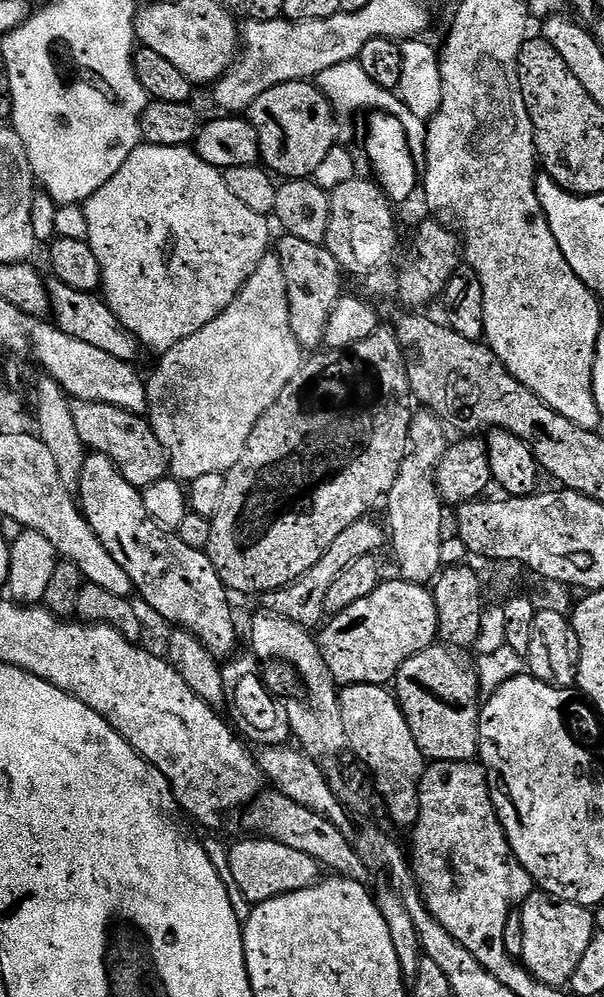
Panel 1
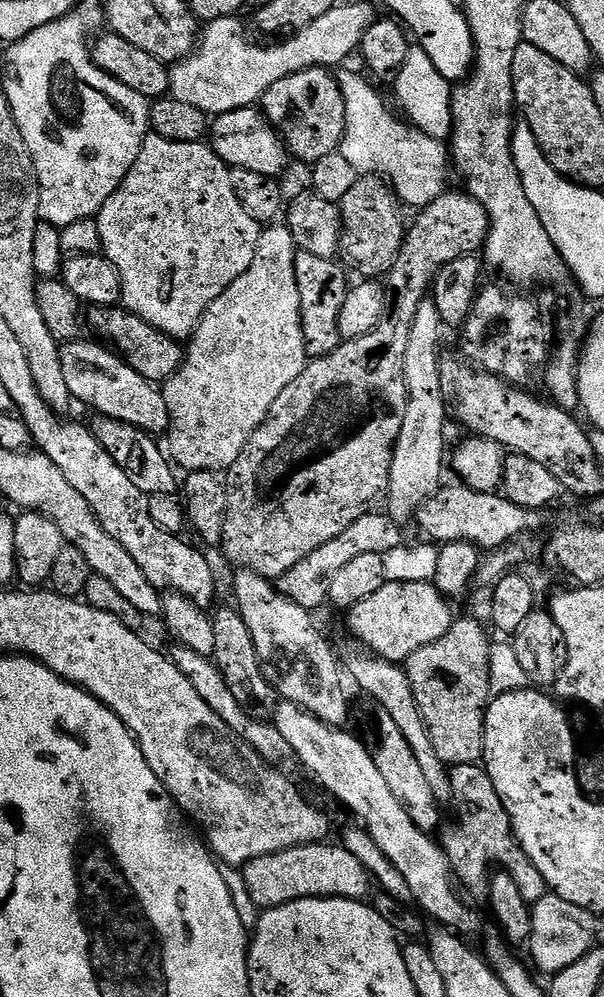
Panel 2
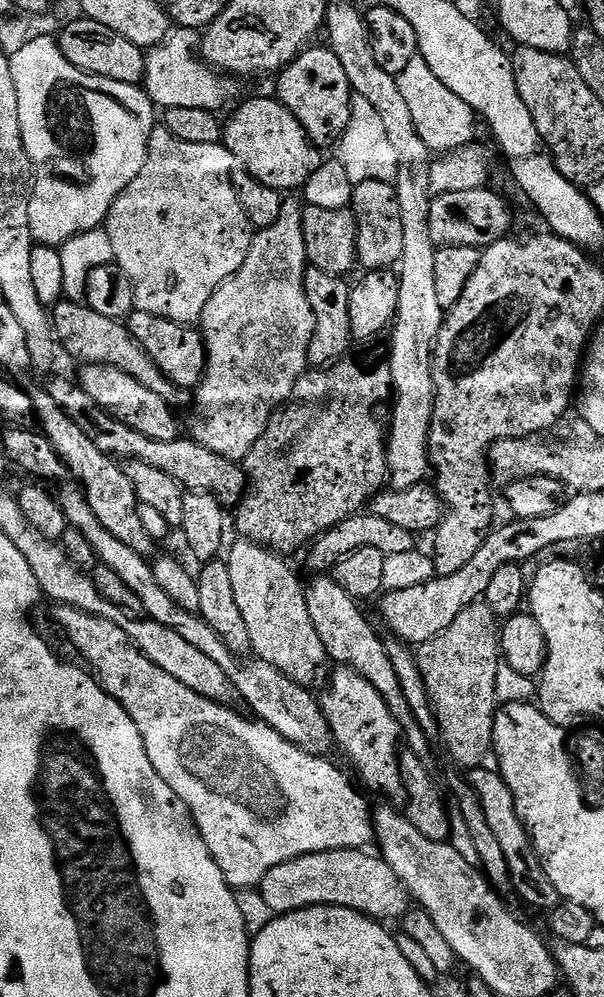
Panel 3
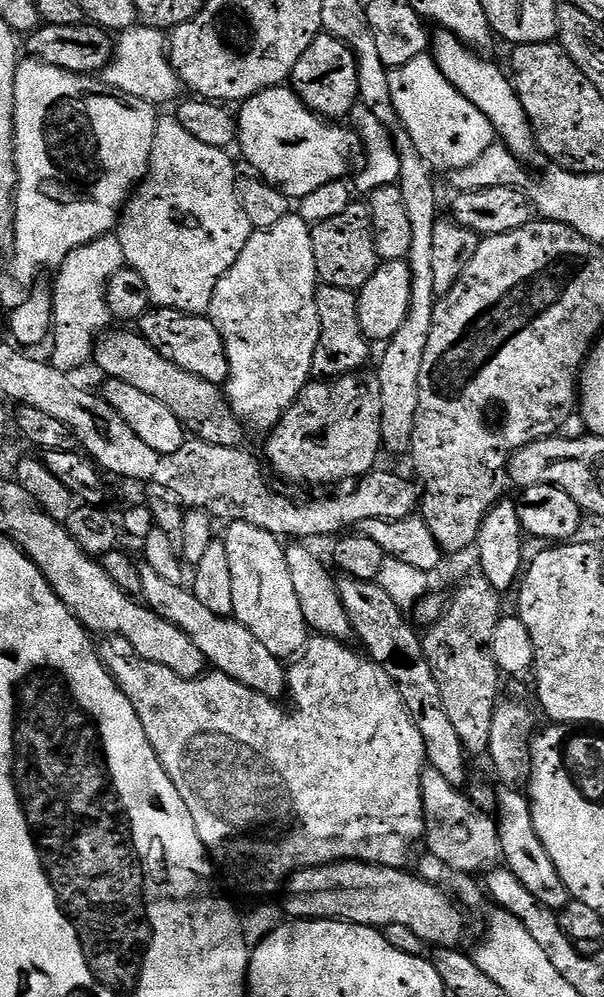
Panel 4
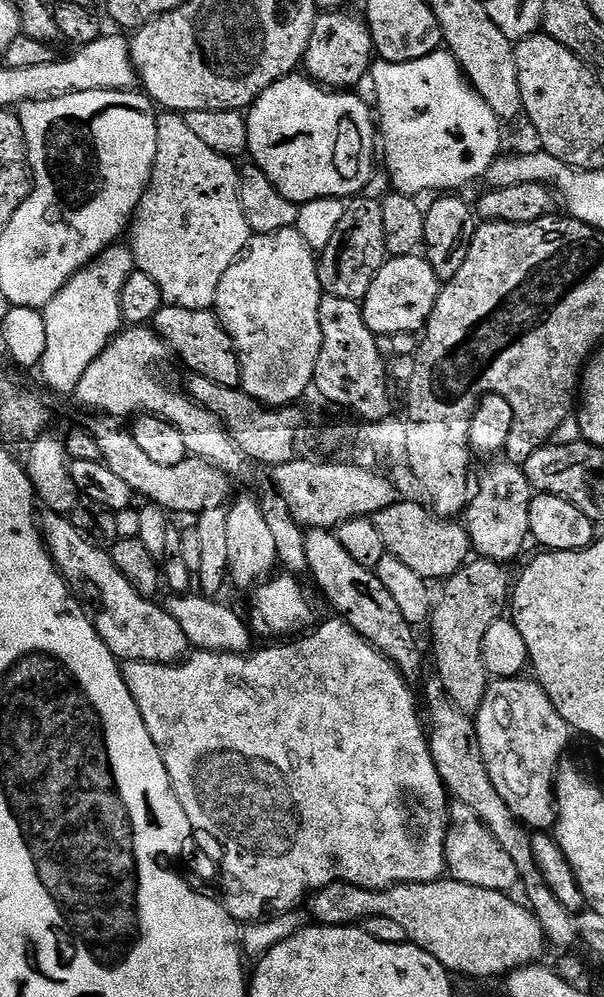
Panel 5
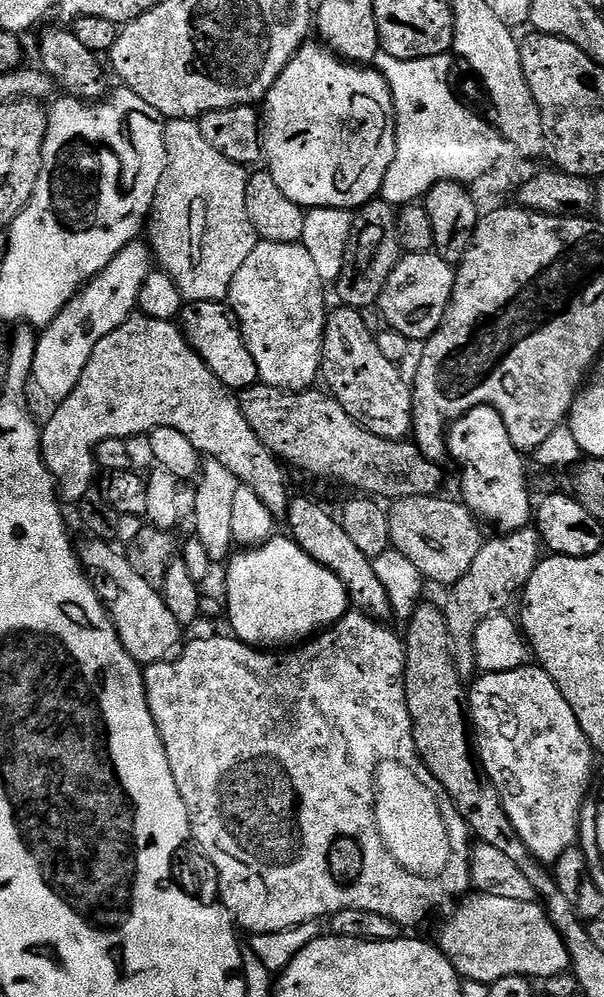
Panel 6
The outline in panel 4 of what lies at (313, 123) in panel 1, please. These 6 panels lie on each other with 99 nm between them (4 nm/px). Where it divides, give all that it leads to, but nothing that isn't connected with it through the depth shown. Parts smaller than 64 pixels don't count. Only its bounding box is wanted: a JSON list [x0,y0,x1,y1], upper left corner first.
[290,34,360,122]

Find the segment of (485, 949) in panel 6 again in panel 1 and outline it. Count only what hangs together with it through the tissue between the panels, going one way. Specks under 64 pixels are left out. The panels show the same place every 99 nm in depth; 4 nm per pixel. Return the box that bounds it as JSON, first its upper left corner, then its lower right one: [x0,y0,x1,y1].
[226,838,322,906]

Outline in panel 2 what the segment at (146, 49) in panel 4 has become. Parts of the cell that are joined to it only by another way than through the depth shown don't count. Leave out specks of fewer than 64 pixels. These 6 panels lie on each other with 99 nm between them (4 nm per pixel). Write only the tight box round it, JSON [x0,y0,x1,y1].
[170,3,378,118]

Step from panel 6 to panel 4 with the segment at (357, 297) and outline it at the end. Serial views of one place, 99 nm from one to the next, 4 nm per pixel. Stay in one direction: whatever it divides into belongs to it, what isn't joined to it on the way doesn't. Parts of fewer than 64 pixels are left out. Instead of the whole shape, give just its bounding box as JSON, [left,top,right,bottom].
[312,202,378,290]

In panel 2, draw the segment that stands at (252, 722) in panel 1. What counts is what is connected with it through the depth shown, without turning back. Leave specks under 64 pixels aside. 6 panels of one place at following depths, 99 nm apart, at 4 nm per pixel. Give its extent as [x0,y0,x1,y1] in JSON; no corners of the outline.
[211,607,278,718]

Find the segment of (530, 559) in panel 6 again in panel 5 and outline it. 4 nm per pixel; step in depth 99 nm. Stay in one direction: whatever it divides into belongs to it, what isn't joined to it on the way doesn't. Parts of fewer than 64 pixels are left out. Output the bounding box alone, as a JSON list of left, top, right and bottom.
[431,558,510,714]

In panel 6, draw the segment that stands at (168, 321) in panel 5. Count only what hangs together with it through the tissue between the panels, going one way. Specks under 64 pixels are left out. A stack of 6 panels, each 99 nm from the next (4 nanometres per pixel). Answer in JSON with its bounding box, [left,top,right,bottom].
[178,300,259,390]

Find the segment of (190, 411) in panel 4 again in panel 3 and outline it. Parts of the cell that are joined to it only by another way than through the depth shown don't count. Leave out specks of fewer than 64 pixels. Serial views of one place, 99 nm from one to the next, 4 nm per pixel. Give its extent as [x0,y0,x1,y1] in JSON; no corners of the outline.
[50,298,189,410]

